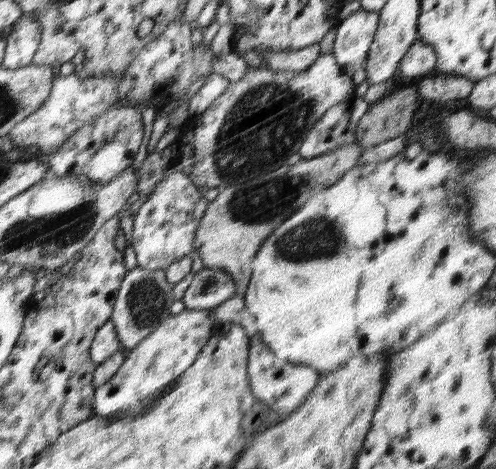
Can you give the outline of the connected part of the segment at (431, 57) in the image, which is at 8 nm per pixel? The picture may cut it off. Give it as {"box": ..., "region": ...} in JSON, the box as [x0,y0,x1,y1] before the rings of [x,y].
{"box":[401,40,437,82],"region":[[[417,40],[401,61],[401,81],[414,82],[417,78],[424,77],[426,72],[432,72],[437,65],[434,49],[428,43]]]}

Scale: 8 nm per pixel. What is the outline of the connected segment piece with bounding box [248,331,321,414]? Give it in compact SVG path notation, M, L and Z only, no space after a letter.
M257 331L254 335L250 335L250 345L248 370L256 398L268 406L272 406L272 410L284 410L286 414L291 414L307 400L309 394L313 392L313 388L319 384L320 372L308 365L293 365L283 362L265 346L261 334Z

